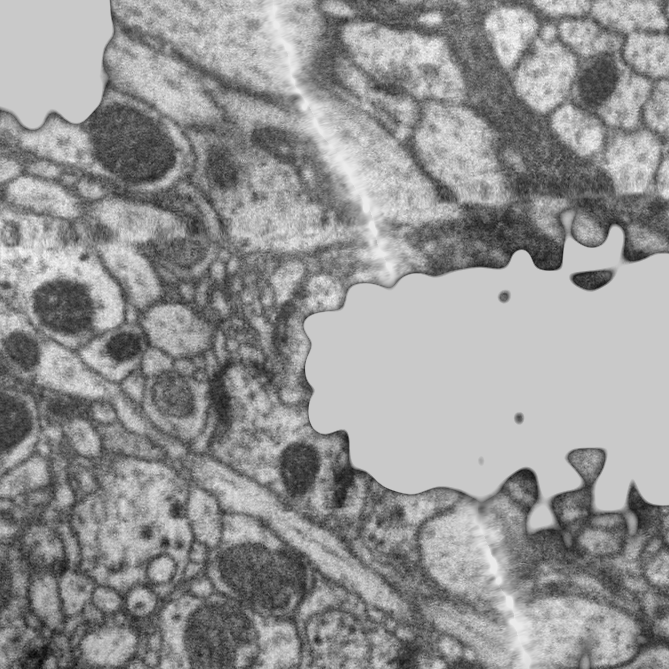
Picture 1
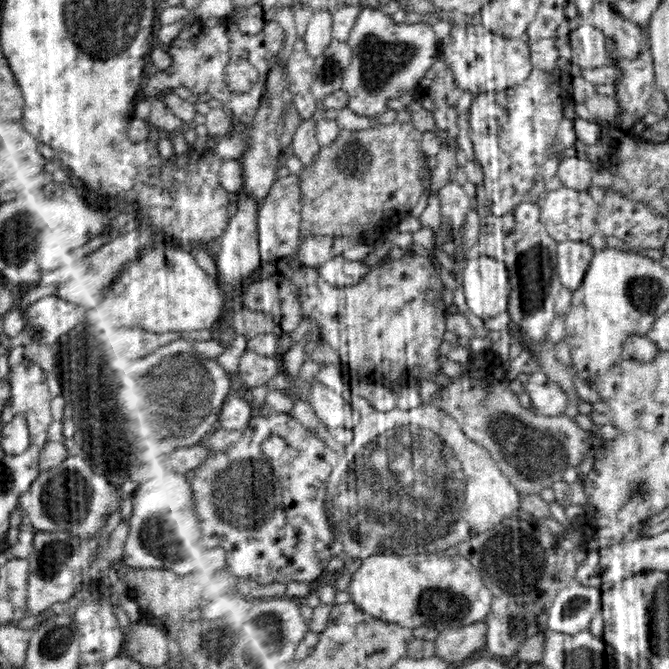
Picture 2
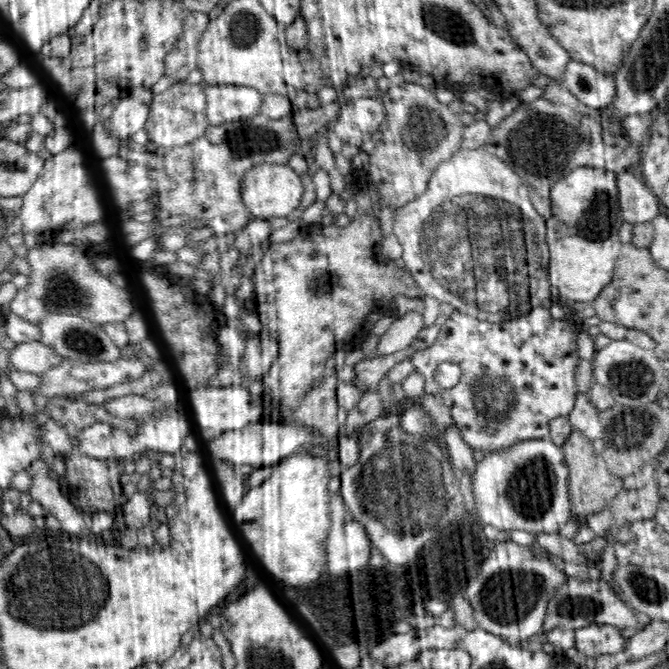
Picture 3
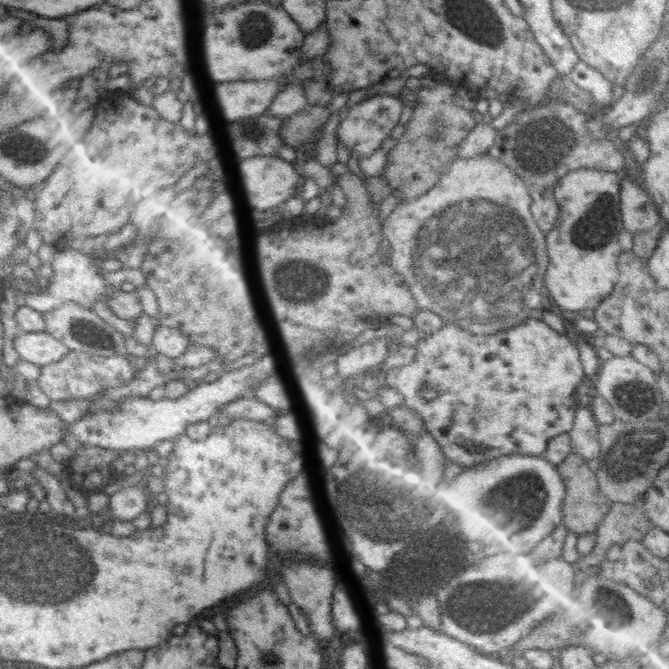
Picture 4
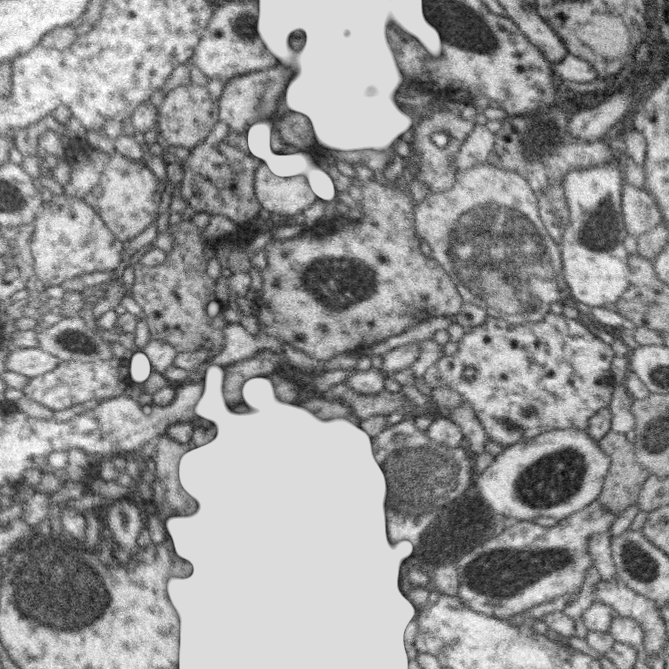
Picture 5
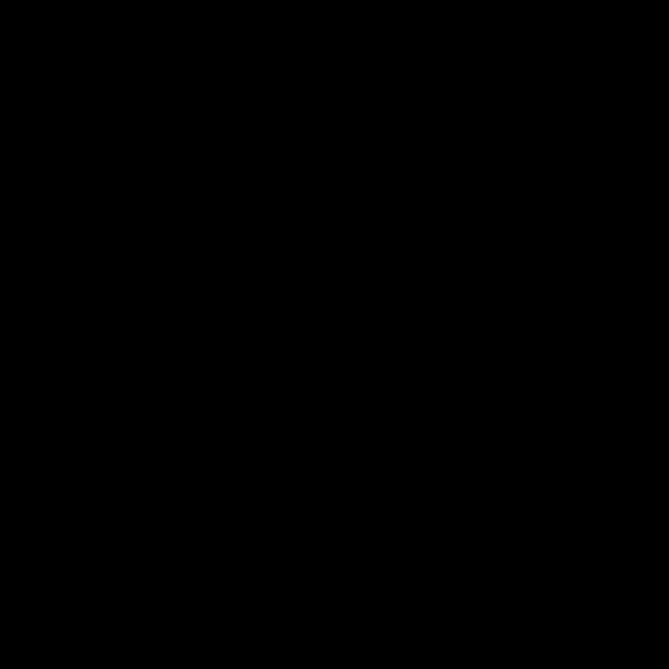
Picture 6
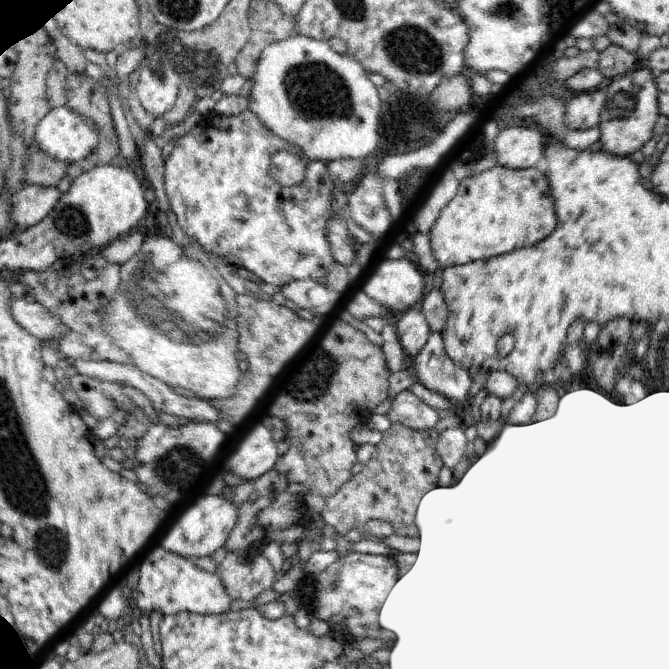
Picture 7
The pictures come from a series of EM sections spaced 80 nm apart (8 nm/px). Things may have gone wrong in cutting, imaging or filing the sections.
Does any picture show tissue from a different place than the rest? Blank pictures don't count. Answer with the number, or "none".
1

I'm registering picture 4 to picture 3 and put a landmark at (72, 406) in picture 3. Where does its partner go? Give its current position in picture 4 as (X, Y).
(79, 397)

